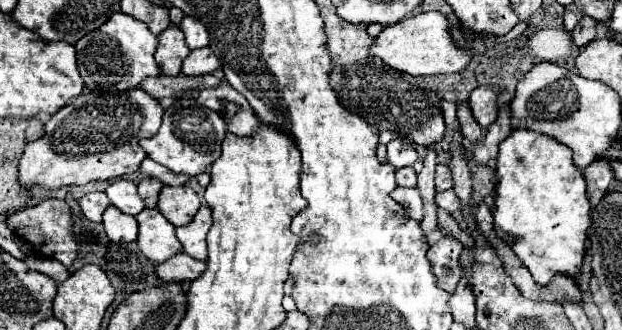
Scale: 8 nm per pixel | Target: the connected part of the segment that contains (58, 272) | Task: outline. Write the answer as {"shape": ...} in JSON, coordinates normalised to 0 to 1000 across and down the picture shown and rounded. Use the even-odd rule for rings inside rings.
{"shape":[[[47,776],[40,782],[40,800],[47,818],[59,818],[59,824],[69,824],[76,836],[82,836],[88,855],[101,855],[111,842],[111,824],[108,812],[92,794],[92,788],[82,788],[82,782],[63,782],[63,776]]]}

